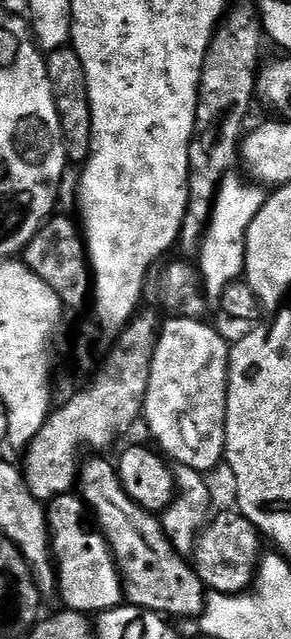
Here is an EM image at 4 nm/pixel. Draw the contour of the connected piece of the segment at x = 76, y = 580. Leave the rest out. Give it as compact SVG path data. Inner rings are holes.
M67 494L49 501L46 508L46 521L50 523L52 552L56 557L56 588L60 596L62 592L62 600L66 603L63 605L72 612L97 614L117 608L123 603L122 574L118 570L117 562L114 561L114 555L110 553L110 544L106 541L105 534L98 527L81 495Z

